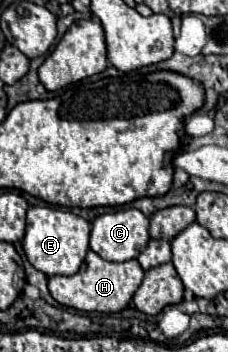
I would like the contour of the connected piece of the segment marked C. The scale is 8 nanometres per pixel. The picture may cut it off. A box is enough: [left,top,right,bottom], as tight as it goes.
[91,209,149,261]

